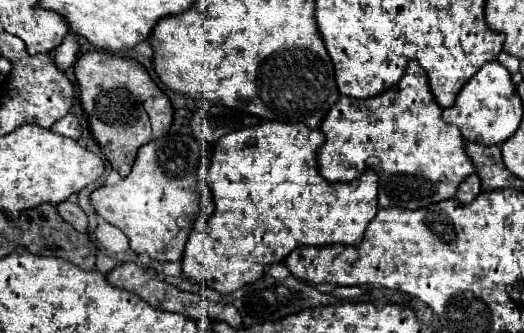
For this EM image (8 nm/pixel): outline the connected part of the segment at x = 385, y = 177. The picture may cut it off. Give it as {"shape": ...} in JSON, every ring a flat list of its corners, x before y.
{"shape":[[413,61,407,65,401,81,385,93,363,101,341,97,321,123,325,143,319,149,319,173,329,181,353,181,367,167,373,169,379,175,379,207,419,209,427,203,439,203,455,197,457,187,465,181,465,177,475,173,475,167,465,151,461,131,443,121,441,107,437,105,427,81,429,79,425,69,417,61]]}

